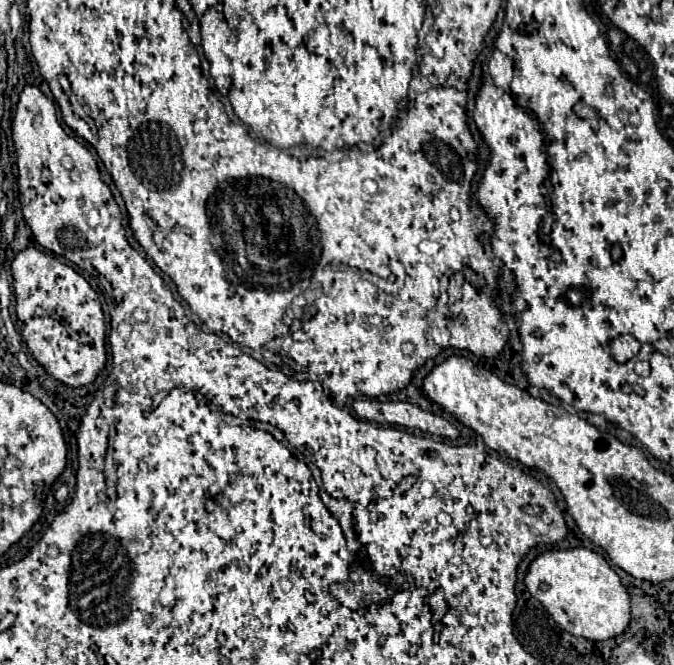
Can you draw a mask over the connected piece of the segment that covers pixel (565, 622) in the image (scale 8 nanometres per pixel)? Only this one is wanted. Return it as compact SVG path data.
M589 548L549 550L537 556L529 566L525 584L553 620L573 636L607 640L623 634L631 624L631 598L623 588L621 578L601 554Z

